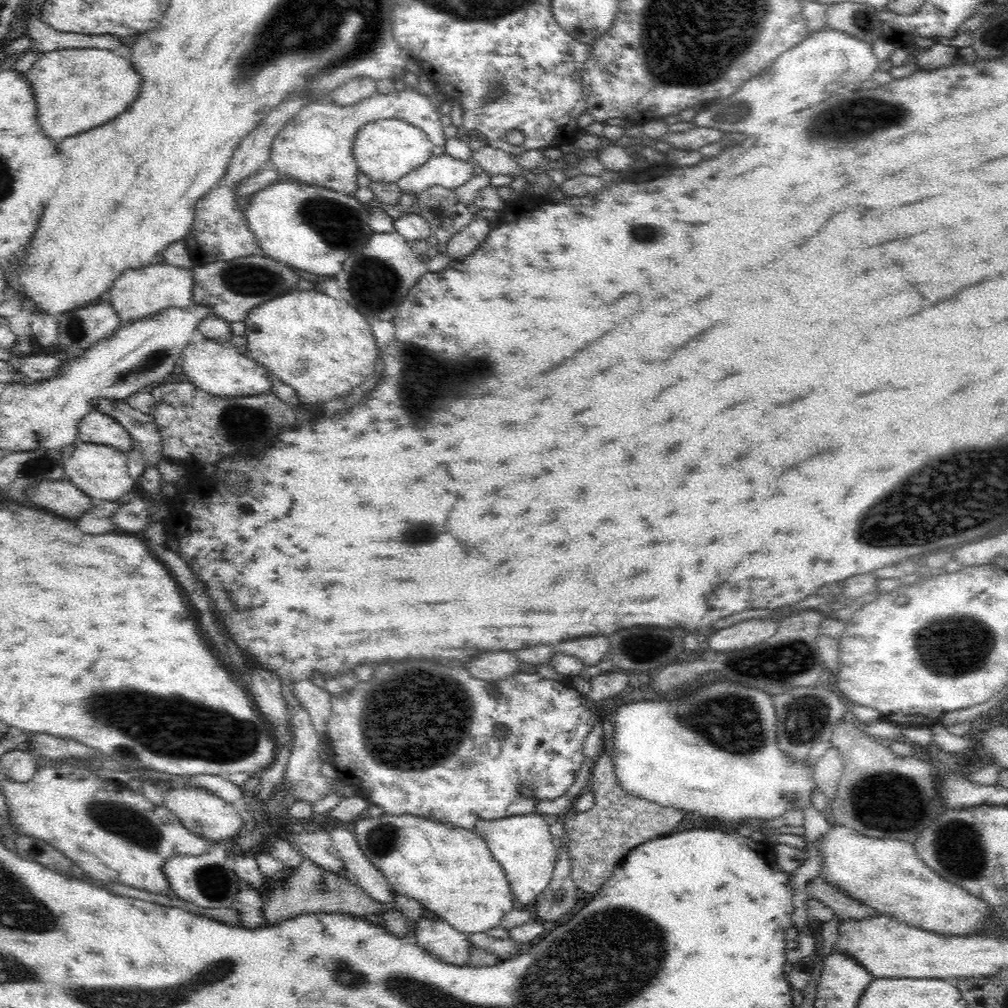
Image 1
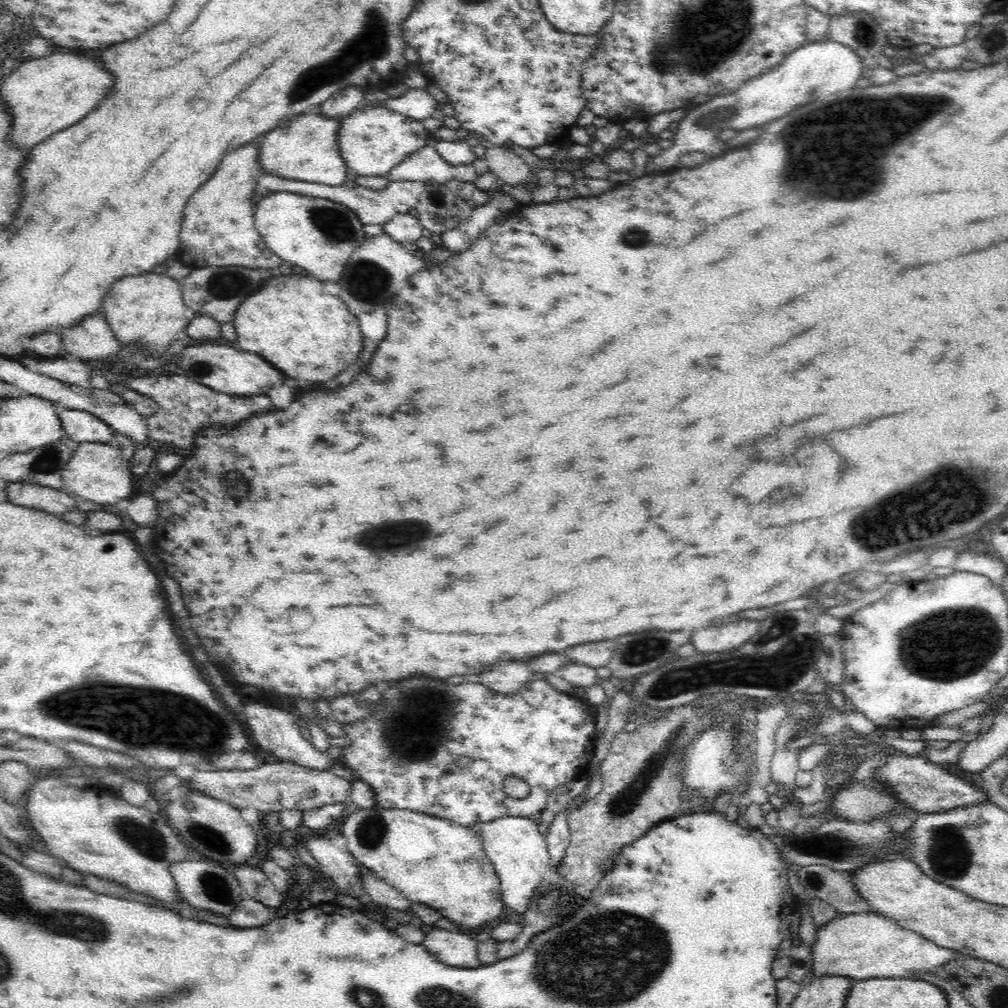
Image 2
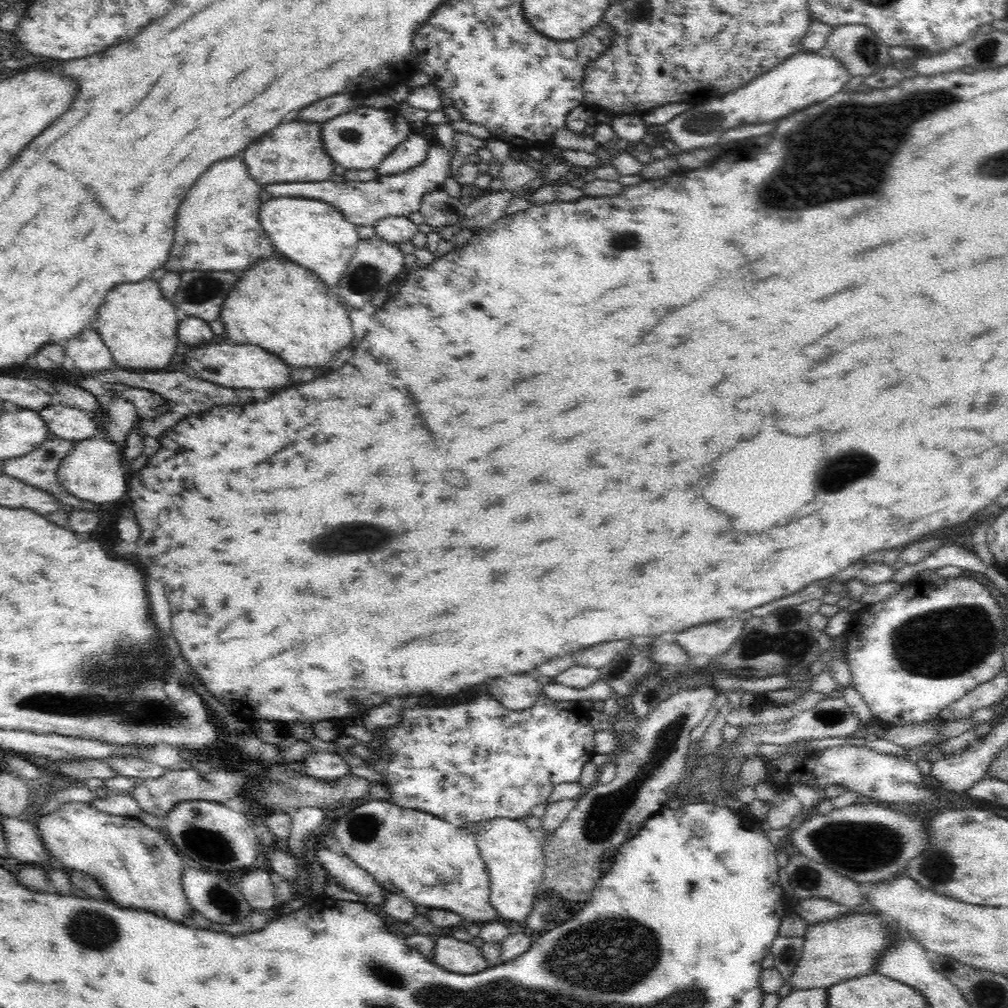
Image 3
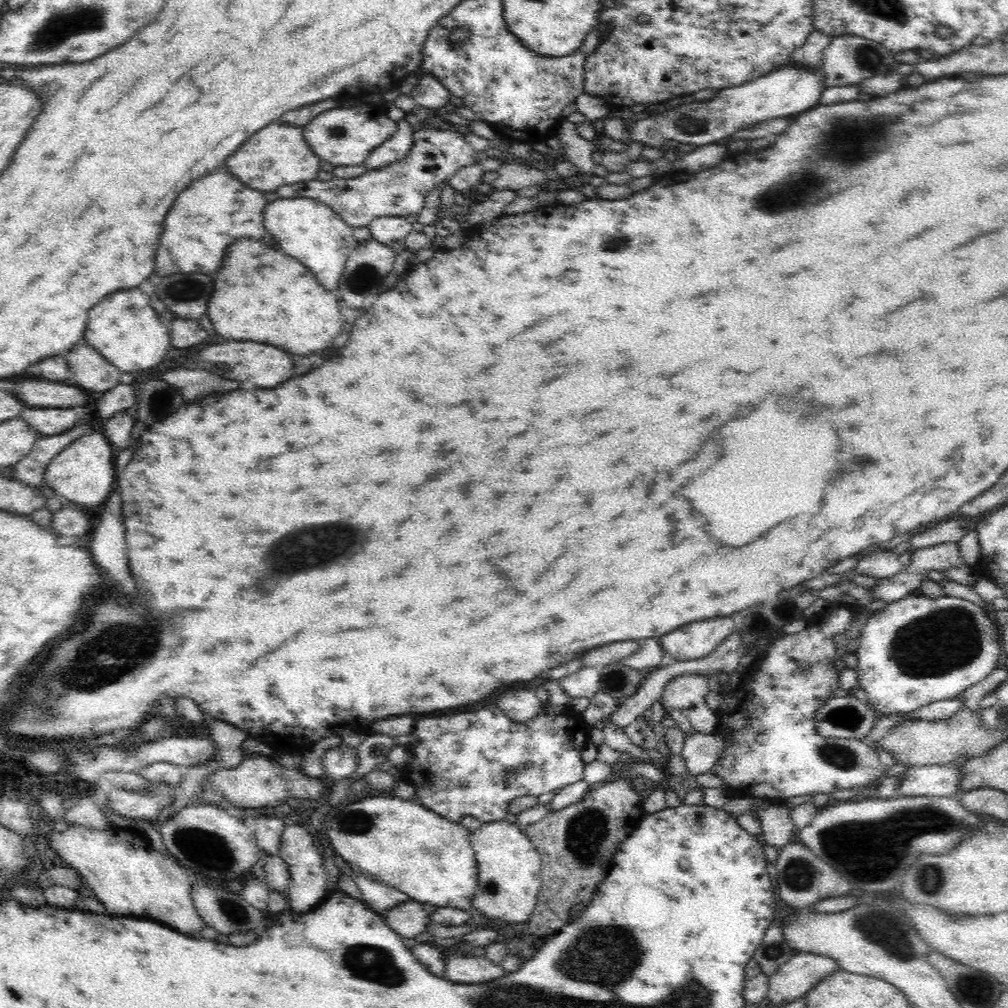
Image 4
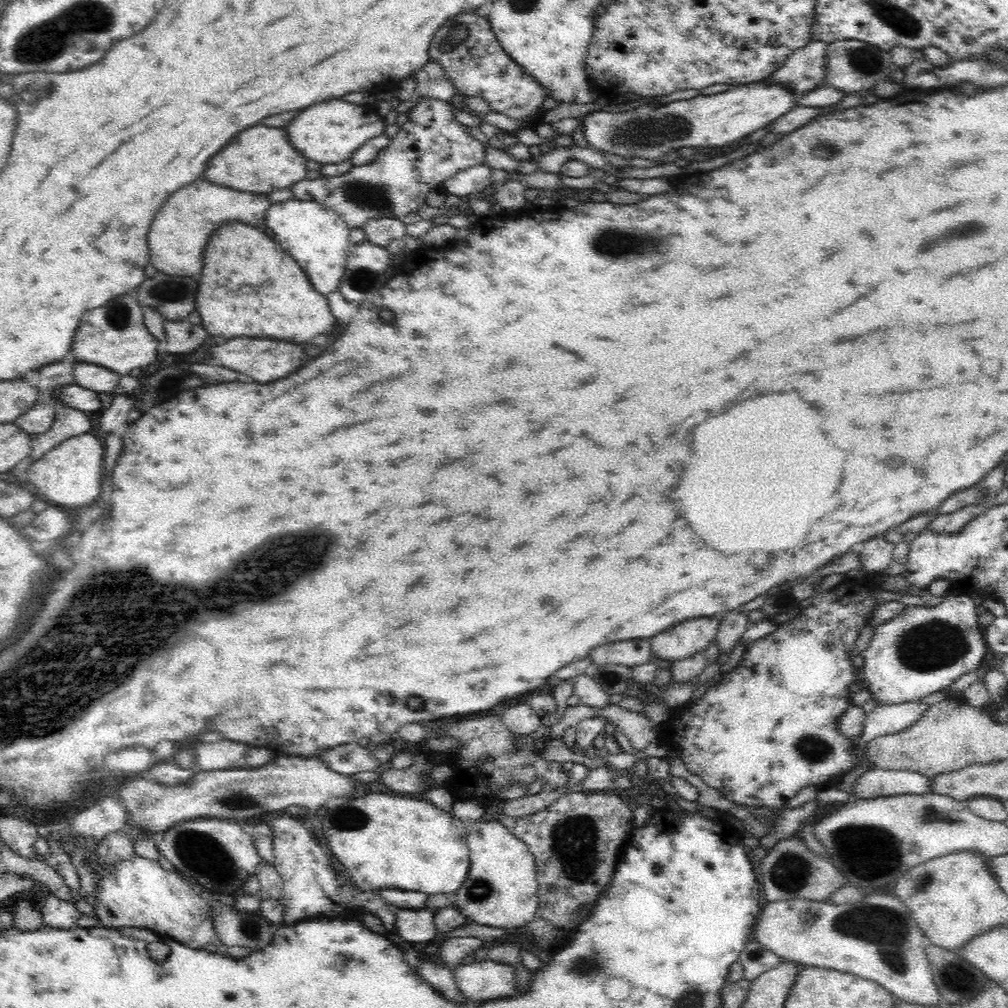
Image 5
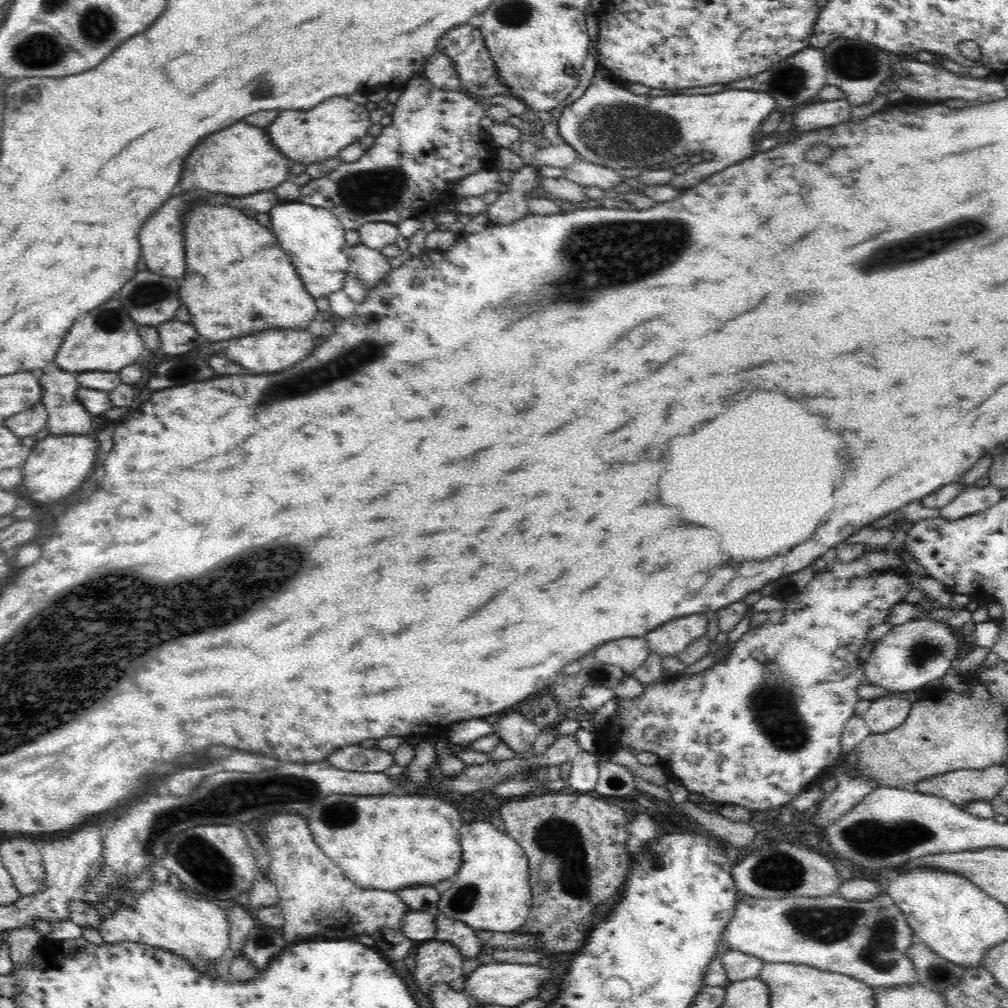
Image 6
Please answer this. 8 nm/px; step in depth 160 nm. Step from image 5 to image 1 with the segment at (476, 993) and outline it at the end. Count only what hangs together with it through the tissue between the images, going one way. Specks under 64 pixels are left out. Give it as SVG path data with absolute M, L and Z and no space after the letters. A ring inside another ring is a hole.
M422 917L417 920L413 940L440 961L448 964L466 964L470 951L469 934L456 930L446 921Z

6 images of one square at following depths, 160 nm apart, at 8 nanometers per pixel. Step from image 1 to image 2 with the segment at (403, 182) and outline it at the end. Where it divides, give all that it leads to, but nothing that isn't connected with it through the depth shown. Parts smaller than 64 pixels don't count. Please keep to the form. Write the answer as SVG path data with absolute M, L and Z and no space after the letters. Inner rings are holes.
M424 146L422 150L406 156L398 166L387 174L391 181L432 182L446 184L450 180L474 182L479 174L471 164L450 165L436 147Z

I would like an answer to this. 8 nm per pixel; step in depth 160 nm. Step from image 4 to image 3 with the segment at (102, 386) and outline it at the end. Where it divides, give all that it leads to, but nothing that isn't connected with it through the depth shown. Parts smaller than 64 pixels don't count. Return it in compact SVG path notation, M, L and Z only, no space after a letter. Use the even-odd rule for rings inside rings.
M93 325L83 328L71 339L66 339L63 348L65 354L70 356L75 366L81 370L82 376L118 367L110 349Z

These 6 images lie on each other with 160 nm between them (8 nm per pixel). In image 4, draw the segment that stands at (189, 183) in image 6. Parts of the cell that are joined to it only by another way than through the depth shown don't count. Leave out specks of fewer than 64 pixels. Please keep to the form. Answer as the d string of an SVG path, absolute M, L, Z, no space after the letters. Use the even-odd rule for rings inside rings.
M270 124L256 132L234 156L230 156L230 160L226 160L226 164L228 171L234 173L247 187L262 192L276 190L286 184L314 180L320 172L320 160L306 142L304 128L286 124Z

